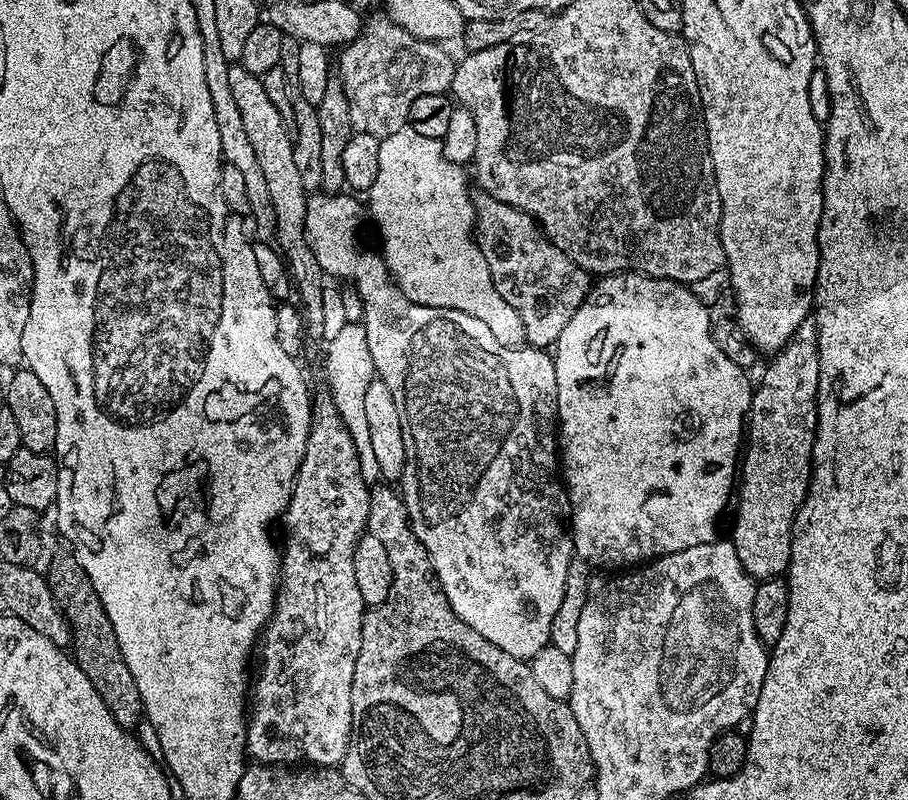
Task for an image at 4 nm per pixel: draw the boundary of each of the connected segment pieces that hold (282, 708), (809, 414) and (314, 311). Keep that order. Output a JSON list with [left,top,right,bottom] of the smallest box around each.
[[246,390,370,768],[730,319,820,582],[229,66,326,338]]

